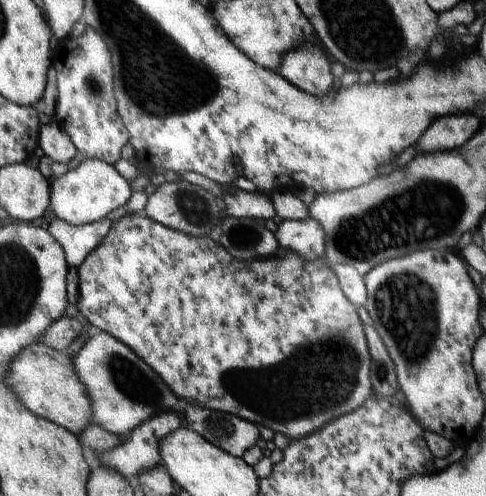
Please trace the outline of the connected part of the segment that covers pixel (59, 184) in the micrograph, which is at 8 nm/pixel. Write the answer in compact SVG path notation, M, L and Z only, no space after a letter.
M80 158L65 174L51 179L50 208L58 219L77 227L106 218L132 196L130 182L110 163L98 159Z

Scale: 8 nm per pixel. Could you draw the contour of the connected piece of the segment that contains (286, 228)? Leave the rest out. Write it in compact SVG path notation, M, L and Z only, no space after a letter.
M308 217L303 221L282 221L275 232L279 246L301 255L303 259L322 259L325 256L325 232L322 225Z

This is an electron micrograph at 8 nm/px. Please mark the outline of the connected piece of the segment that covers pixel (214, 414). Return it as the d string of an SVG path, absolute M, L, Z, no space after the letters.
M186 403L187 428L228 454L241 457L261 437L259 425L236 415Z

